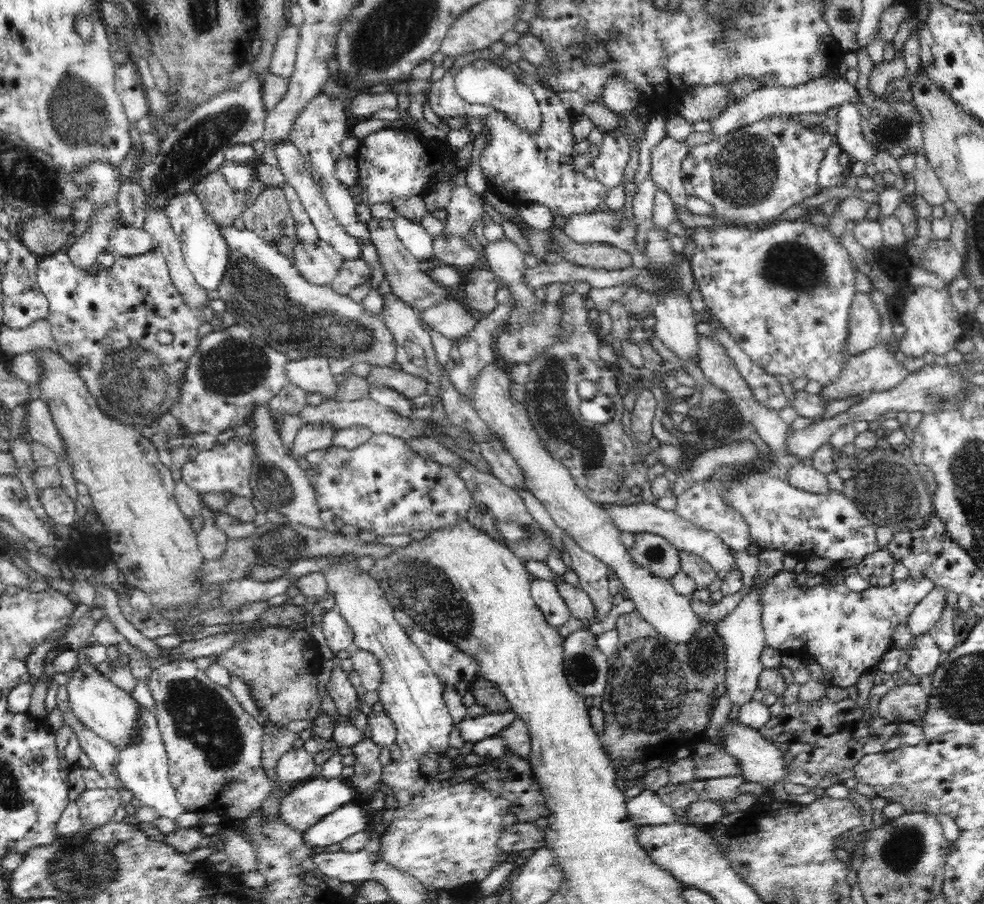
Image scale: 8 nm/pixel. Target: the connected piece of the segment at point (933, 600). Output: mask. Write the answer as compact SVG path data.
M934 587L913 609L906 624L914 637L928 633L940 620L946 597L943 588Z

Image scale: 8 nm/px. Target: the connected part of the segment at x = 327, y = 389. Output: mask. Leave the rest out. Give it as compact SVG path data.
M326 356L290 361L285 376L290 384L302 387L307 394L317 393L328 399L336 396L341 386L331 374Z

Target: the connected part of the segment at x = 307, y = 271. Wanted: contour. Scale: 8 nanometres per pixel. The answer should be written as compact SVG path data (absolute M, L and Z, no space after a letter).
M327 242L298 243L293 248L293 265L304 280L316 286L329 285L345 260Z

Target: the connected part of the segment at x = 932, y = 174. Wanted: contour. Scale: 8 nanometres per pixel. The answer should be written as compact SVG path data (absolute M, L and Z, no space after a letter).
M922 152L918 153L915 158L912 173L915 180L915 192L930 206L940 206L948 200L948 193L944 190L944 185Z

